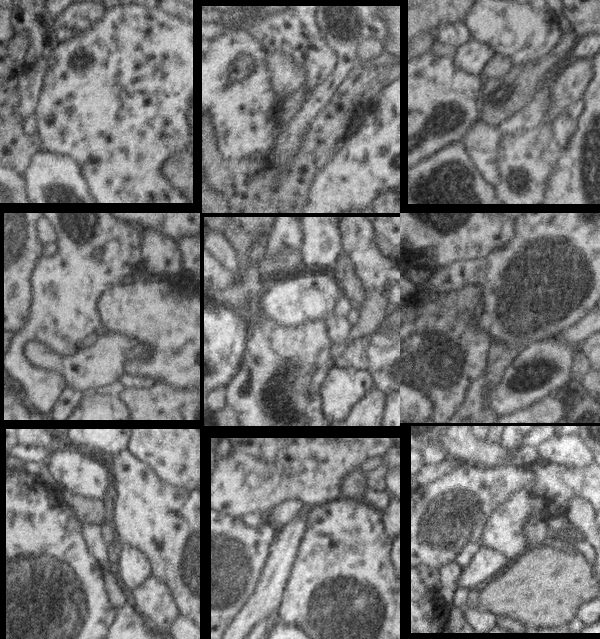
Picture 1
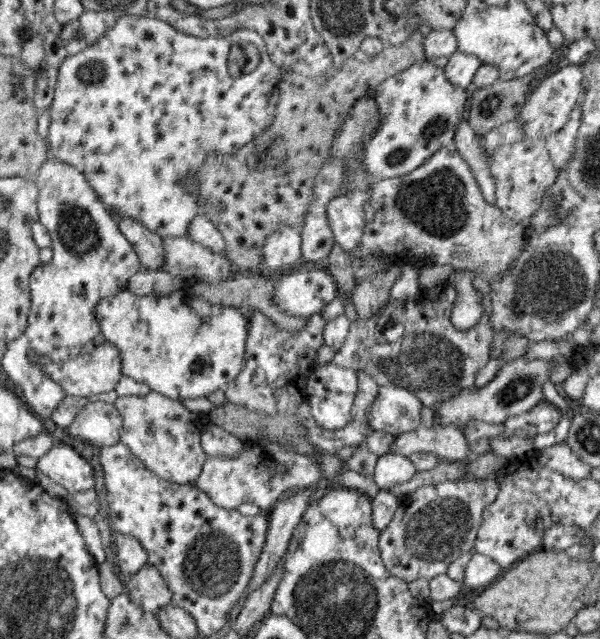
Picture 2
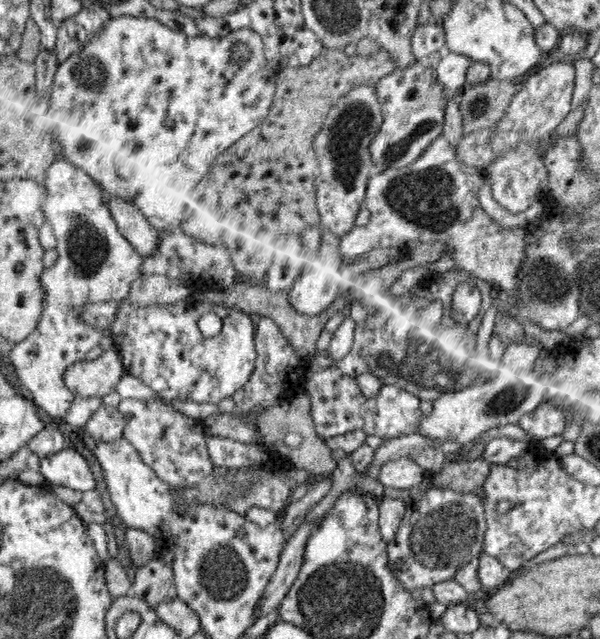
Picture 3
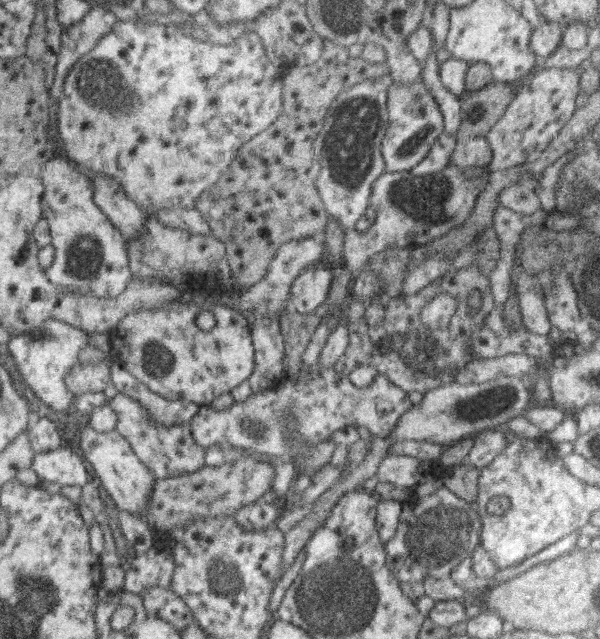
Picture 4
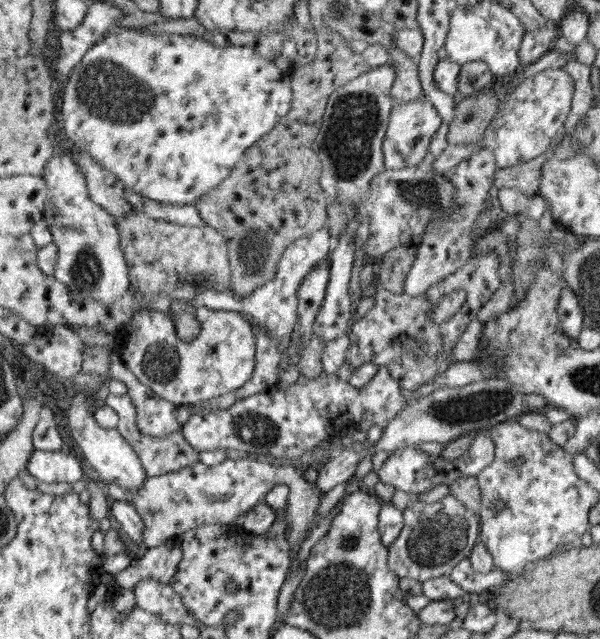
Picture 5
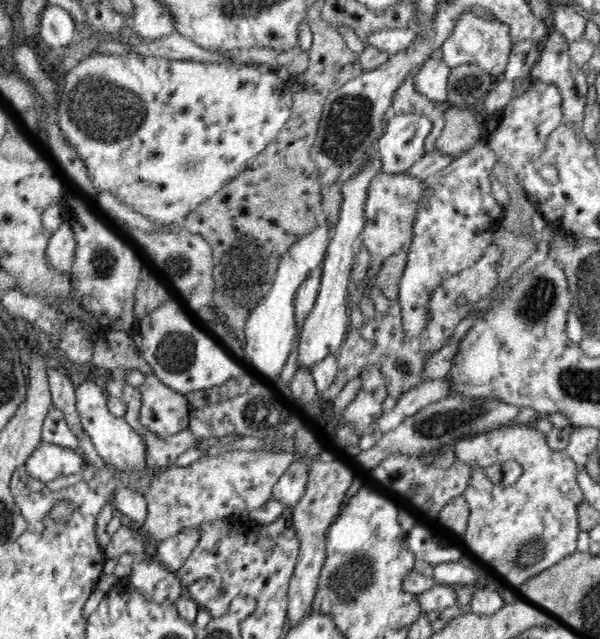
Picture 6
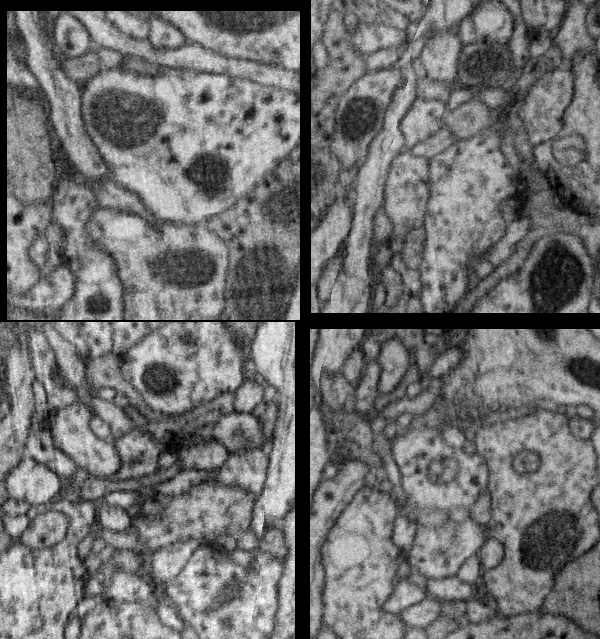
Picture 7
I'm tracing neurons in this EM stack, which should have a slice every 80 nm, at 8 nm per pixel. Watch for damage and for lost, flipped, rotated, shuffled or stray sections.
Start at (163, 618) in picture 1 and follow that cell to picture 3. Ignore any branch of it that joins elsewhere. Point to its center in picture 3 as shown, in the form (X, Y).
(154, 583)

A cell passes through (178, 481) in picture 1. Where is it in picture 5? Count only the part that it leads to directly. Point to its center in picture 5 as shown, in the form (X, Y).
(162, 456)

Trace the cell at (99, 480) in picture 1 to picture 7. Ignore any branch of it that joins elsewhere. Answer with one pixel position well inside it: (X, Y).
(30, 481)

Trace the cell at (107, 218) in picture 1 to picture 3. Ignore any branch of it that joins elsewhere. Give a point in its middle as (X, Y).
(95, 263)

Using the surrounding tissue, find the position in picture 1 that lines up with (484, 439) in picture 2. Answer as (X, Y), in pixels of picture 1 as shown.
(495, 432)

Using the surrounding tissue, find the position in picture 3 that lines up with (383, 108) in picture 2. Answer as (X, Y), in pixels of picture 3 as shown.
(378, 105)

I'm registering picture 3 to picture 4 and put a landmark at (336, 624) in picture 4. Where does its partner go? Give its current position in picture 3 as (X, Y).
(341, 627)

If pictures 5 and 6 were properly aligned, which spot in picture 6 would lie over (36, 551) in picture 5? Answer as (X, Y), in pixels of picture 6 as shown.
(39, 547)

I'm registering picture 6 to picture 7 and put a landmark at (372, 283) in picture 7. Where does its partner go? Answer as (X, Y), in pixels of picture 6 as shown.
(350, 311)

